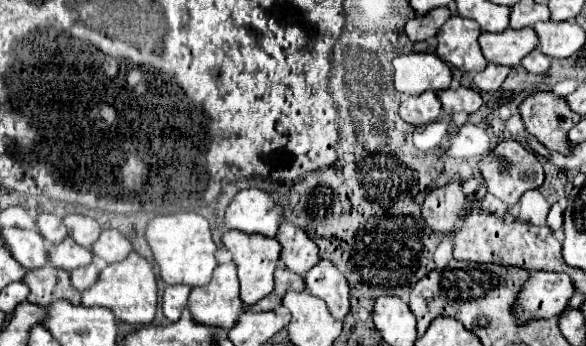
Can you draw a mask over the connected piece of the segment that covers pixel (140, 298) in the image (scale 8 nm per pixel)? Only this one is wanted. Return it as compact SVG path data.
M130 252L128 258L124 258L122 262L108 264L100 272L100 280L88 292L82 292L82 304L112 308L116 312L116 318L132 326L150 324L156 318L156 308L158 308L158 280L152 264L146 258L142 258L138 252Z

